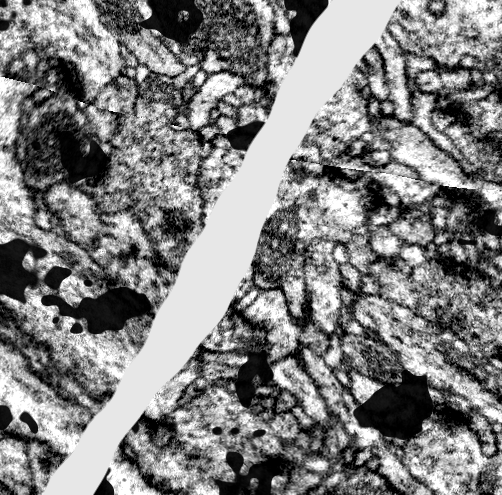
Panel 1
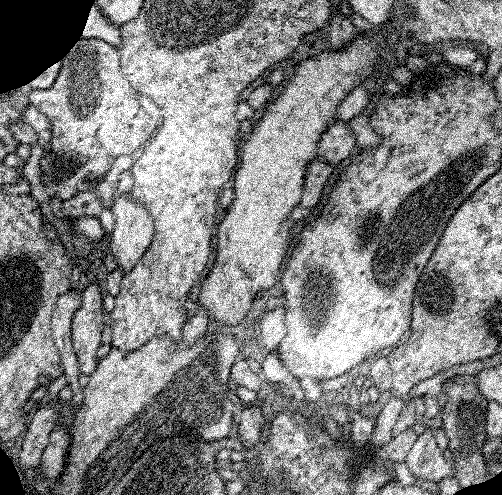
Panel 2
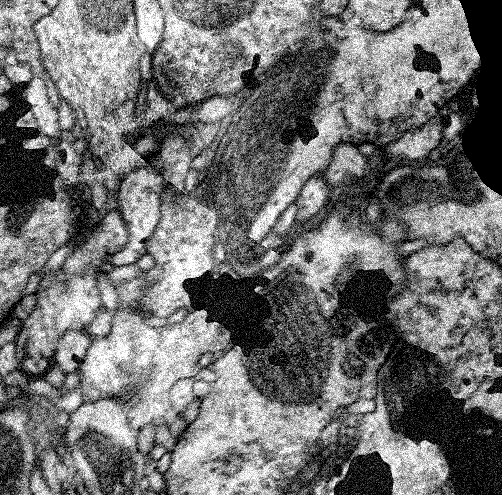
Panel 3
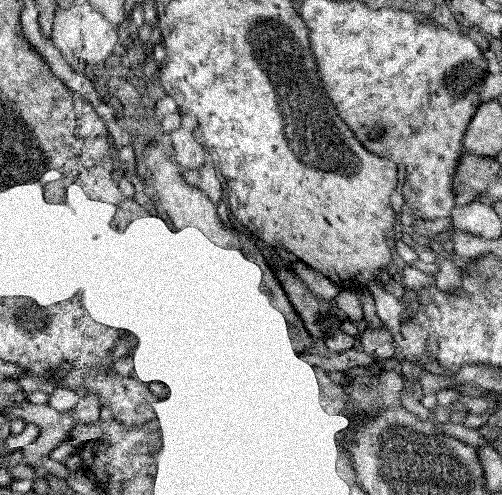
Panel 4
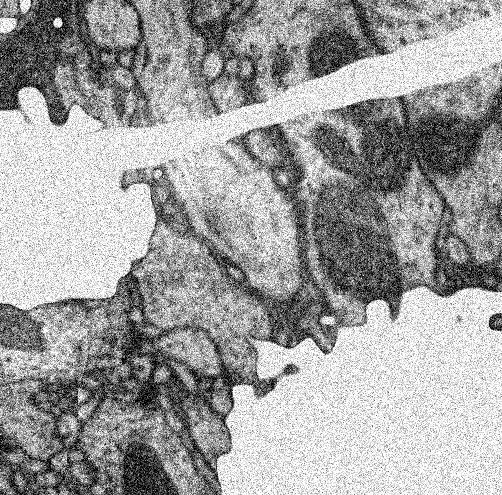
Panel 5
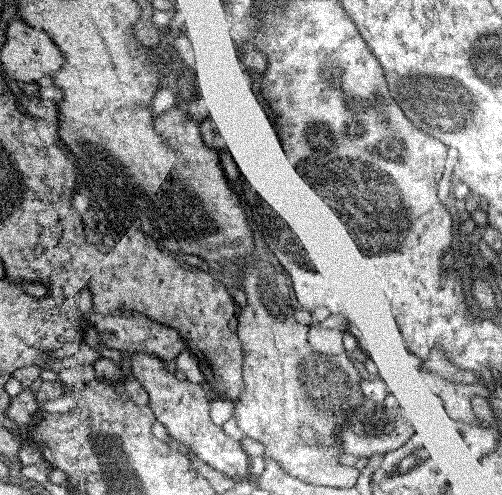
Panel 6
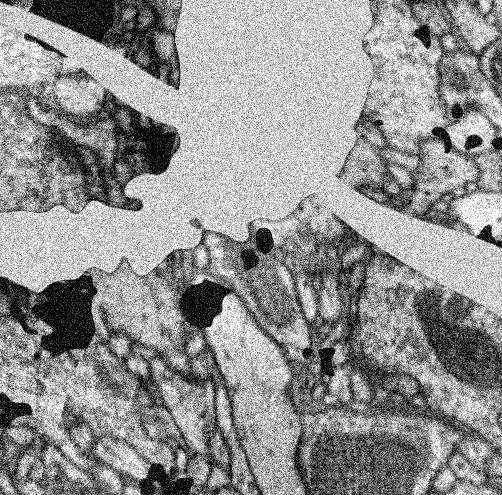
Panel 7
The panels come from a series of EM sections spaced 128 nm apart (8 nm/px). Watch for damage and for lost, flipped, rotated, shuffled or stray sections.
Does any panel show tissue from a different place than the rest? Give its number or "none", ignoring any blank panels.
1

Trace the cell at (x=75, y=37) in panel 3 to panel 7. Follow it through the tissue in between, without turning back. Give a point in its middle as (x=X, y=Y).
(x=24, y=378)

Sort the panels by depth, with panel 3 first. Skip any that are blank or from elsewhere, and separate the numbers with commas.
3, 6, 5, 2, 4, 7

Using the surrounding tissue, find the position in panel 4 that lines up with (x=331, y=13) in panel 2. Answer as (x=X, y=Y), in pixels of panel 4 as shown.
(x=89, y=78)

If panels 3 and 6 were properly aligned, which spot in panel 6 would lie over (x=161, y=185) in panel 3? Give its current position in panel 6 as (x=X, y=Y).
(x=101, y=287)

